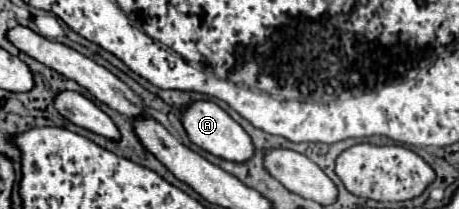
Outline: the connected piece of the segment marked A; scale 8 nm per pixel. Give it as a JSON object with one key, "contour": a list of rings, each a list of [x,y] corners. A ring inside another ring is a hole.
{"contour":[[[193,101],[179,111],[179,117],[181,117],[181,123],[187,131],[189,141],[193,141],[197,147],[209,151],[211,155],[221,157],[221,159],[229,159],[229,161],[237,161],[237,163],[243,163],[253,155],[251,137],[217,103],[213,103],[213,101]]]}

